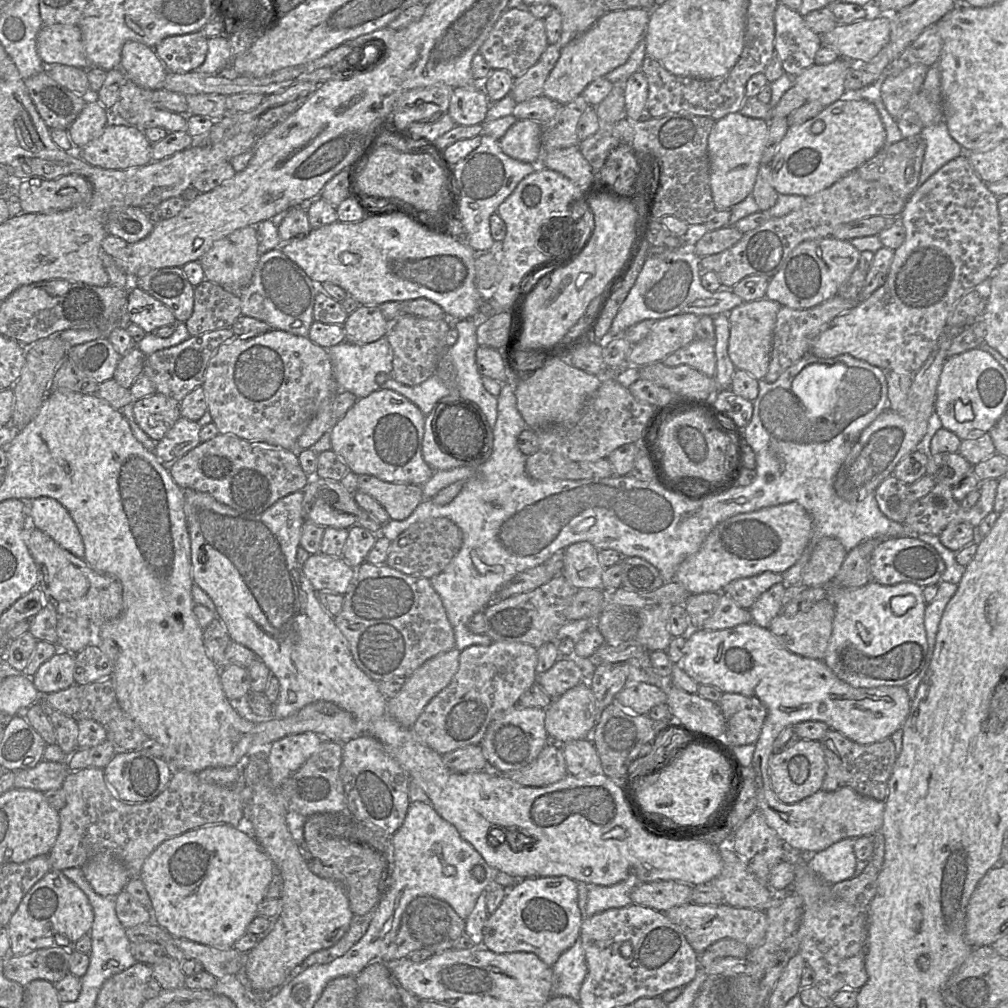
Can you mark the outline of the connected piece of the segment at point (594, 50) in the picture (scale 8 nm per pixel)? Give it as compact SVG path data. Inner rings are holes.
M630 8L606 13L586 32L560 49L560 57L549 73L543 96L565 105L580 96L588 84L626 63L639 41L644 38L650 20L647 9Z

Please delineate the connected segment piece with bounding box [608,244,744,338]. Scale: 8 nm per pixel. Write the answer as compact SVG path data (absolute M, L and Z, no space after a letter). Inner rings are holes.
M685 244L647 256L637 280L613 319L608 338L616 337L628 327L643 320L660 320L678 314L708 315L714 317L729 313L744 303L734 292L710 292L701 283L700 259L695 246Z

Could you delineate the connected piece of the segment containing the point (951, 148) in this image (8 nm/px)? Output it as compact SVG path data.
M945 121L923 127L920 136L926 145L919 177L919 185L922 185L942 166L959 157L965 151L951 137Z

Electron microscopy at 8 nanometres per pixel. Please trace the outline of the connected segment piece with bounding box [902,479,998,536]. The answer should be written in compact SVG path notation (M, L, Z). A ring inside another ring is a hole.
M988 479L981 482L979 485L980 498L978 502L972 508L964 509L953 497L952 487L938 483L926 496L912 504L909 514L902 524L911 533L933 534L937 536L951 523L968 523L973 527L977 527L993 510L997 486L998 479Z

